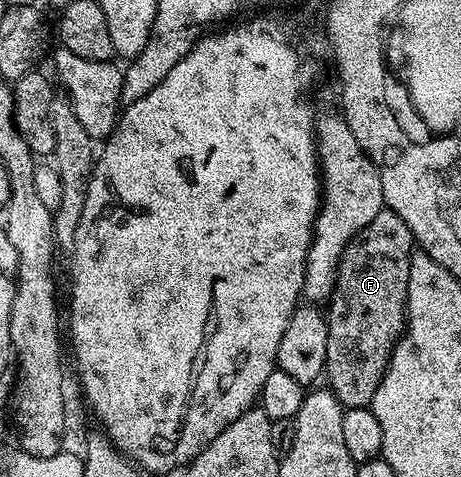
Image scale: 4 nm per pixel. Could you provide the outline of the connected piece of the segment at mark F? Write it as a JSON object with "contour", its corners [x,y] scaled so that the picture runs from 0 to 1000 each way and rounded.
{"contour":[[[829,440],[753,507],[735,541],[727,606],[707,646],[714,723],[705,795],[746,857],[803,853],[857,723],[883,683],[883,608],[896,503],[861,447]]]}

